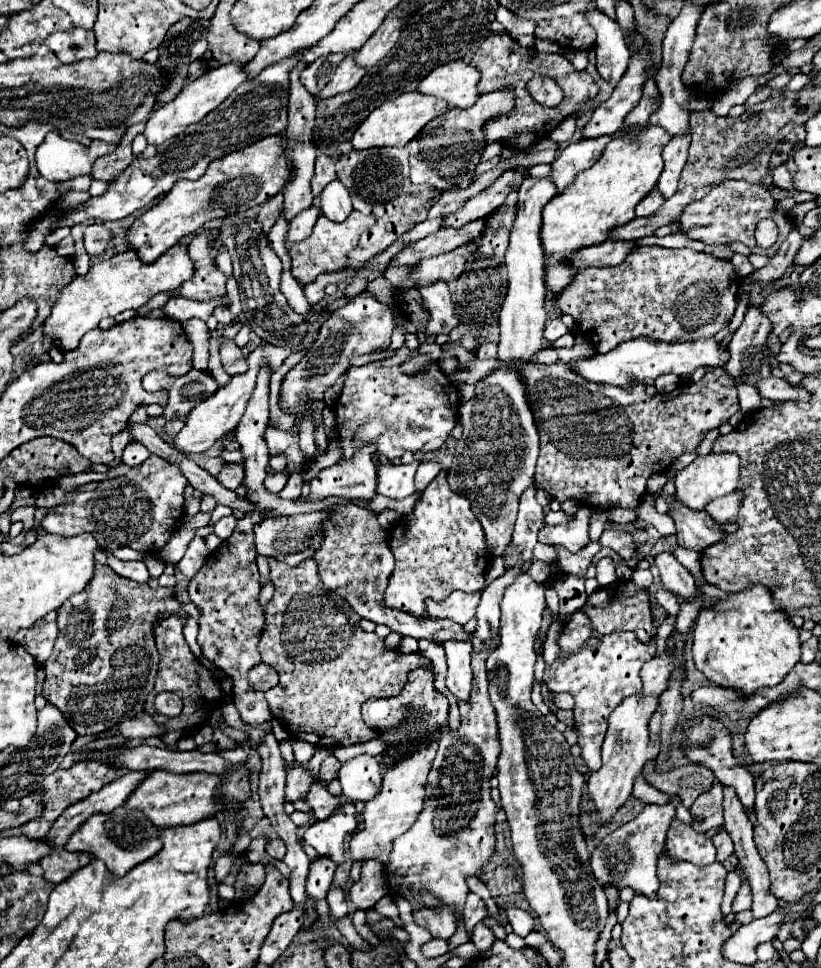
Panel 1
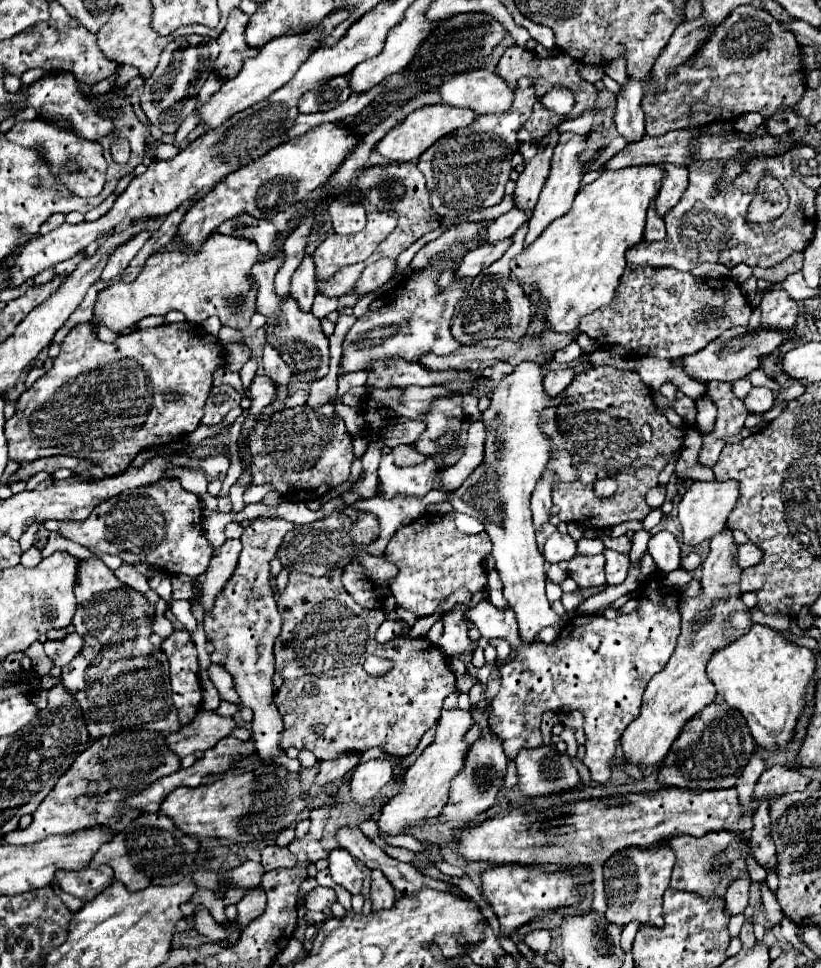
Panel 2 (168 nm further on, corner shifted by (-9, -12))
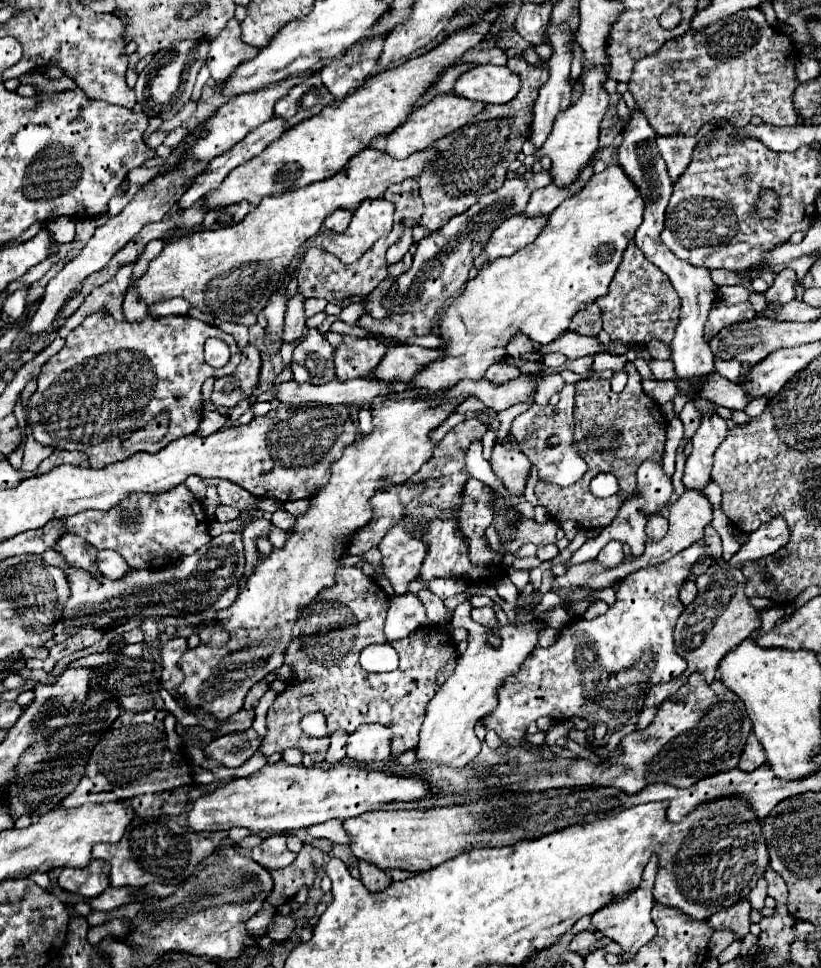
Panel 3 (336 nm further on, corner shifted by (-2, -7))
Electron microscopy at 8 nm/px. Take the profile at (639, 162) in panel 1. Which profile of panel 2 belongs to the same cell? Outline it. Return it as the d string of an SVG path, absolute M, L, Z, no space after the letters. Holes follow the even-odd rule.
M639 165L601 173L599 179L579 189L573 207L565 215L555 219L519 257L511 261L511 275L523 285L529 299L535 303L541 295L549 303L547 321L555 331L571 333L577 329L581 317L611 303L615 283L619 283L619 277L625 271L625 251L643 239L645 213L659 193L663 177L665 171L661 165Z

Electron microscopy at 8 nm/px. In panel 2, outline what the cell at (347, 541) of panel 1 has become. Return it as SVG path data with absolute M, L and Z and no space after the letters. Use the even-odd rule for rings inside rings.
M361 547L355 559L343 567L341 583L361 607L373 609L381 605L385 585L389 585L395 575L397 569L385 555L371 555Z

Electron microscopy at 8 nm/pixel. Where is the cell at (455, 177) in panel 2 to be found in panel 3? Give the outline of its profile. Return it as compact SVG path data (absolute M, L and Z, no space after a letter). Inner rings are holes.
M544 42L534 48L542 60L542 66L532 66L524 58L510 58L508 68L518 72L522 78L522 88L514 100L500 106L486 106L474 124L466 124L464 128L448 134L446 138L434 142L440 150L440 160L428 166L424 174L418 178L420 196L424 200L424 214L420 218L420 226L430 232L440 230L448 218L462 214L480 198L480 194L488 194L498 190L504 180L508 166L516 160L516 154L522 150L524 140L530 138L532 126L532 106L538 94L538 88L548 80L548 68L544 66L550 58L550 46Z

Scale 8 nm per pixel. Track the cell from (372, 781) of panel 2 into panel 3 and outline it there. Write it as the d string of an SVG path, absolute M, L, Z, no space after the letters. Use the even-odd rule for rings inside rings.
M364 724L348 736L348 758L356 762L378 762L390 758L392 730L380 724Z

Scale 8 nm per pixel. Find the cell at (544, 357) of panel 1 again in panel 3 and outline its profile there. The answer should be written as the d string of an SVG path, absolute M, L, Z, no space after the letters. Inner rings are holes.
M544 374L544 378L540 380L540 386L536 390L534 402L546 406L550 402L550 398L562 390L562 386L564 386L564 380L560 374Z

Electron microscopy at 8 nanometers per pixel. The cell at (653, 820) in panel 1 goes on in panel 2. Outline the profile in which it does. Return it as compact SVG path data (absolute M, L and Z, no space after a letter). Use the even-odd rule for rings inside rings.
M661 841L659 845L653 845L649 849L641 847L625 847L613 857L609 857L603 863L603 877L605 877L605 897L607 897L607 921L625 925L629 921L651 923L651 925L663 925L661 909L663 909L663 893L669 887L671 869L675 863L675 853L667 845L667 841Z

